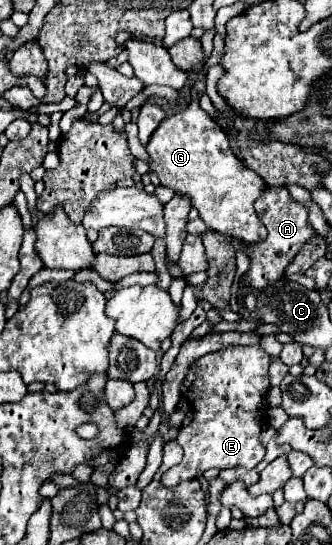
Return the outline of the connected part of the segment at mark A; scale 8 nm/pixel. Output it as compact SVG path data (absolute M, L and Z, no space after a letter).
M265 187L261 197L253 203L259 219L263 221L267 229L267 239L249 245L247 257L251 259L251 265L243 277L243 283L255 289L265 289L269 283L275 283L283 277L287 265L295 259L295 255L301 251L301 247L315 235L315 229L309 223L309 211L305 205L297 203L287 187Z

